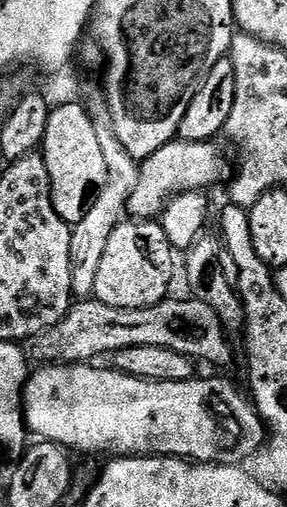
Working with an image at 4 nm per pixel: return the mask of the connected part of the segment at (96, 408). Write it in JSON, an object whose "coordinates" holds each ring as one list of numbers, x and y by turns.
{"coordinates":[[44,364,39,368,41,370,33,369,28,375,28,381,24,383,24,393,22,395,22,413,24,415,24,425,29,431,32,430,45,442,57,442,63,446,68,447,69,451,77,452,76,450,81,450,84,454,100,454,103,450,116,450,117,455,120,456,163,456,165,458,187,458,194,462,214,462,217,466,239,466,241,464,247,463,247,458,252,458,260,450,260,445,265,445,266,442,266,423,260,414,256,411,256,404,252,401,251,397,243,389,239,390,232,382,227,382,224,378,200,378,200,376,193,376,188,382,151,382,150,380,138,380,137,378,132,378,128,374,122,373,120,370,115,368,107,368,108,370,95,370,95,365,92,364]]}

